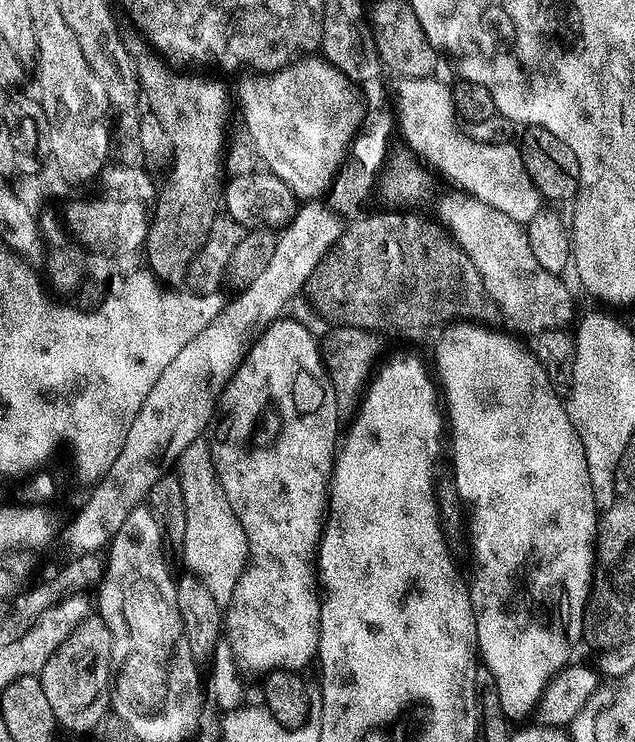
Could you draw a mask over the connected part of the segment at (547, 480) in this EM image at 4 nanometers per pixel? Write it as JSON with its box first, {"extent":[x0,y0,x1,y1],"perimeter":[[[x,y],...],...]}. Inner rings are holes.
{"extent":[434,322,598,722],"perimeter":[[[457,322],[443,329],[444,337],[436,344],[436,368],[434,364],[434,372],[438,377],[439,387],[442,389],[442,400],[446,405],[446,424],[450,429],[450,456],[452,452],[452,472],[456,475],[456,492],[460,495],[462,503],[468,507],[468,540],[472,543],[472,580],[467,581],[468,593],[470,594],[470,602],[472,603],[472,613],[474,614],[474,622],[476,623],[476,646],[478,649],[479,659],[482,664],[489,668],[494,676],[494,681],[497,682],[497,690],[499,701],[501,702],[504,715],[509,721],[515,722],[523,716],[528,716],[537,711],[538,705],[544,697],[544,692],[548,689],[548,684],[564,669],[564,667],[573,659],[572,647],[582,640],[584,631],[584,613],[588,606],[588,597],[592,590],[592,577],[594,575],[594,545],[596,542],[596,530],[598,527],[598,505],[596,496],[592,493],[592,483],[590,482],[590,474],[586,466],[584,458],[584,448],[580,445],[579,438],[576,437],[576,431],[572,429],[572,419],[568,417],[568,410],[565,401],[548,385],[546,374],[542,370],[542,366],[536,361],[535,355],[531,351],[528,352],[519,344],[519,339],[510,340],[500,334],[500,332],[491,332],[480,326],[475,326],[470,322]]]}

